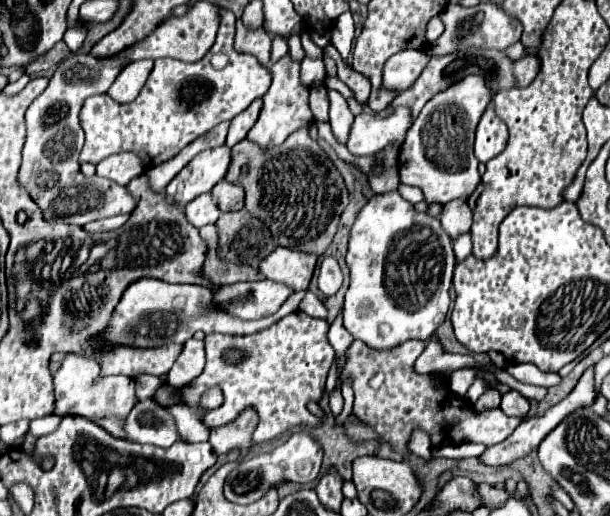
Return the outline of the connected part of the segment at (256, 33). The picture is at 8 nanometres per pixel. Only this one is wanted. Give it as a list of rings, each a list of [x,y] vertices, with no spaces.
[[[236,21],[236,43],[234,47],[242,53],[252,53],[262,65],[268,65],[270,61],[270,35],[264,27],[258,29],[246,29],[242,21]]]

